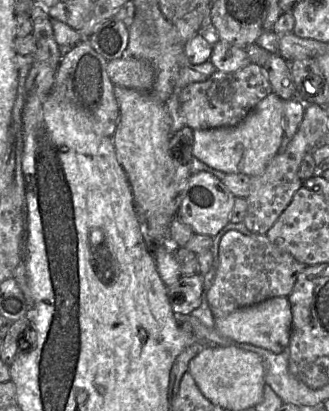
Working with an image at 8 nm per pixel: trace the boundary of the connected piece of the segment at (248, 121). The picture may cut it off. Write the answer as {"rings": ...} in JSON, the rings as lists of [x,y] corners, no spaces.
{"rings":[[[271,93],[261,100],[236,126],[193,131],[194,158],[224,174],[261,175],[278,153],[284,131],[282,128],[283,100]]]}

